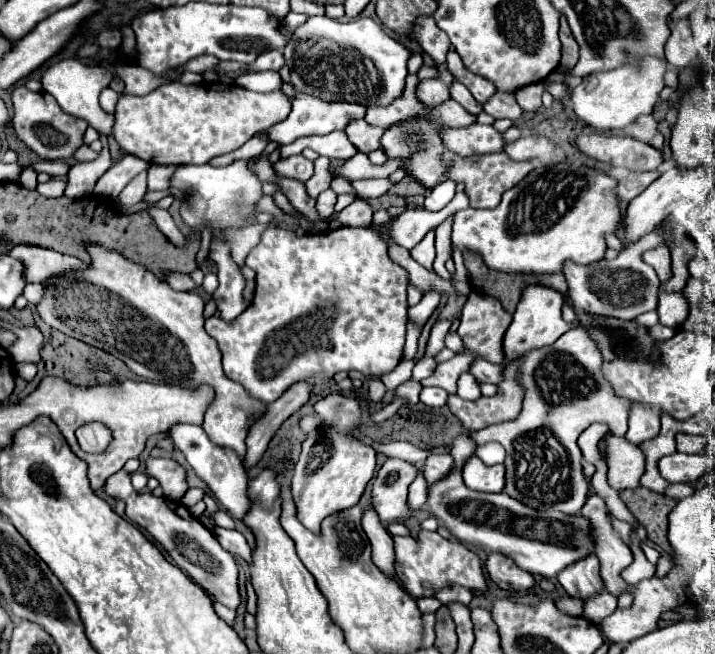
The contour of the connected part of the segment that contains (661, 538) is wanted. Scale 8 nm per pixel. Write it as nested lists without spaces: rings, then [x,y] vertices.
[[[636,487],[636,491],[622,491],[620,497],[628,505],[632,515],[642,523],[642,527],[646,527],[648,539],[670,555],[672,547],[666,539],[666,531],[668,531],[668,513],[676,505],[676,501],[666,495],[652,493],[650,489],[644,487]]]

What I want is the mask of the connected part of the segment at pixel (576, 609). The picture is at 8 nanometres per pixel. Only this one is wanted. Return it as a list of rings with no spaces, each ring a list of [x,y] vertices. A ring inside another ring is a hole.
[[[560,597],[558,601],[556,601],[556,605],[558,605],[558,609],[562,611],[562,613],[566,613],[566,615],[574,615],[574,617],[580,617],[582,615],[582,601],[580,599],[572,599],[572,597]]]

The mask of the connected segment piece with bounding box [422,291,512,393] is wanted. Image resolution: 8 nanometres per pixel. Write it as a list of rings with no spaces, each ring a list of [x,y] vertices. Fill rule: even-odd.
[[[472,291],[468,295],[468,301],[462,309],[462,323],[458,327],[458,333],[462,335],[462,341],[464,341],[464,351],[456,353],[452,359],[440,363],[434,373],[422,381],[424,387],[442,387],[446,389],[448,393],[456,393],[456,383],[458,383],[458,377],[462,373],[466,373],[470,369],[470,365],[480,357],[480,359],[486,359],[490,363],[504,363],[504,347],[502,347],[502,341],[504,341],[504,333],[506,329],[510,327],[512,323],[512,315],[506,313],[502,309],[502,305],[498,303],[498,299],[494,297],[488,297],[484,293],[478,293],[478,291]],[[454,369],[458,373],[454,373]]]

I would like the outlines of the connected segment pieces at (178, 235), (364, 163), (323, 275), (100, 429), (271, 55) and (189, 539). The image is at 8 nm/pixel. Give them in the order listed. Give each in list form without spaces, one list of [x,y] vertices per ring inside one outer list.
[[[151,204],[146,211],[171,242],[173,241],[175,245],[180,247],[185,247],[187,245],[187,238],[176,226],[172,216],[167,210],[157,208],[155,205]]]
[[[356,153],[352,159],[348,159],[344,163],[342,169],[336,171],[338,175],[334,175],[334,177],[346,177],[350,181],[370,179],[370,177],[388,177],[394,171],[398,171],[402,165],[404,165],[402,159],[388,159],[382,165],[374,165],[374,163],[370,163],[370,159],[364,153]]]
[[[274,193],[272,195],[276,207],[280,207],[286,215],[294,217],[296,223],[308,231],[314,231],[314,235],[306,235],[306,233],[296,233],[290,229],[280,229],[278,225],[270,225],[262,231],[260,235],[260,243],[248,253],[246,257],[246,265],[250,269],[256,271],[256,289],[254,289],[254,299],[250,303],[250,307],[232,323],[227,323],[218,315],[212,315],[206,319],[206,331],[208,335],[212,335],[220,347],[222,353],[222,367],[224,373],[234,379],[236,383],[242,383],[242,387],[246,387],[248,395],[262,401],[262,403],[272,403],[274,399],[278,399],[288,387],[292,387],[298,381],[306,381],[310,385],[322,385],[328,383],[338,371],[362,371],[364,375],[384,375],[390,373],[402,359],[402,349],[404,349],[404,339],[406,339],[406,325],[408,325],[408,301],[406,301],[406,287],[408,287],[408,275],[406,271],[402,271],[402,267],[398,267],[398,263],[394,263],[388,257],[388,245],[382,241],[380,233],[376,233],[372,227],[338,227],[328,231],[328,223],[310,223],[306,221],[306,217],[296,215],[294,207],[288,203],[288,199],[282,193]]]
[[[86,423],[76,431],[78,443],[82,447],[82,451],[86,453],[102,453],[106,451],[106,447],[110,445],[112,439],[112,431],[104,425],[104,423]]]
[[[266,51],[252,65],[248,65],[248,69],[250,71],[266,71],[266,69],[278,71],[282,65],[284,65],[282,53],[278,53],[278,51]]]
[[[124,469],[110,475],[104,483],[104,493],[108,497],[124,501],[126,517],[128,521],[136,523],[144,531],[152,535],[154,541],[158,541],[166,553],[172,557],[176,567],[180,567],[194,583],[198,583],[210,597],[224,603],[230,609],[236,609],[240,605],[240,593],[238,593],[238,567],[234,561],[234,555],[222,549],[214,533],[202,525],[180,501],[172,501],[166,497],[154,497],[152,493],[138,493],[134,491],[130,483],[130,473]]]

